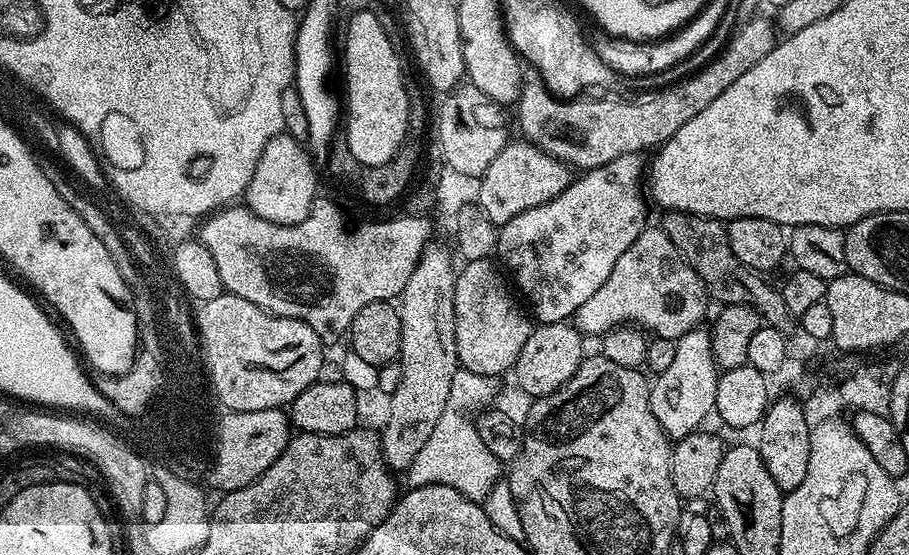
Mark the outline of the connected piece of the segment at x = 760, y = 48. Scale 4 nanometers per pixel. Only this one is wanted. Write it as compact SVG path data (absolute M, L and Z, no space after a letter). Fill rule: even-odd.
M748 19L733 34L732 41L697 76L682 81L677 88L665 86L660 91L640 94L637 100L600 96L604 94L593 95L596 96L593 100L557 98L543 83L525 83L520 89L520 99L514 105L516 120L520 123L519 135L573 170L606 166L606 162L614 162L614 158L622 158L622 154L644 154L647 148L659 149L671 136L678 134L694 114L702 114L722 90L734 86L750 66L758 66L758 62L776 47L778 32L773 21Z

